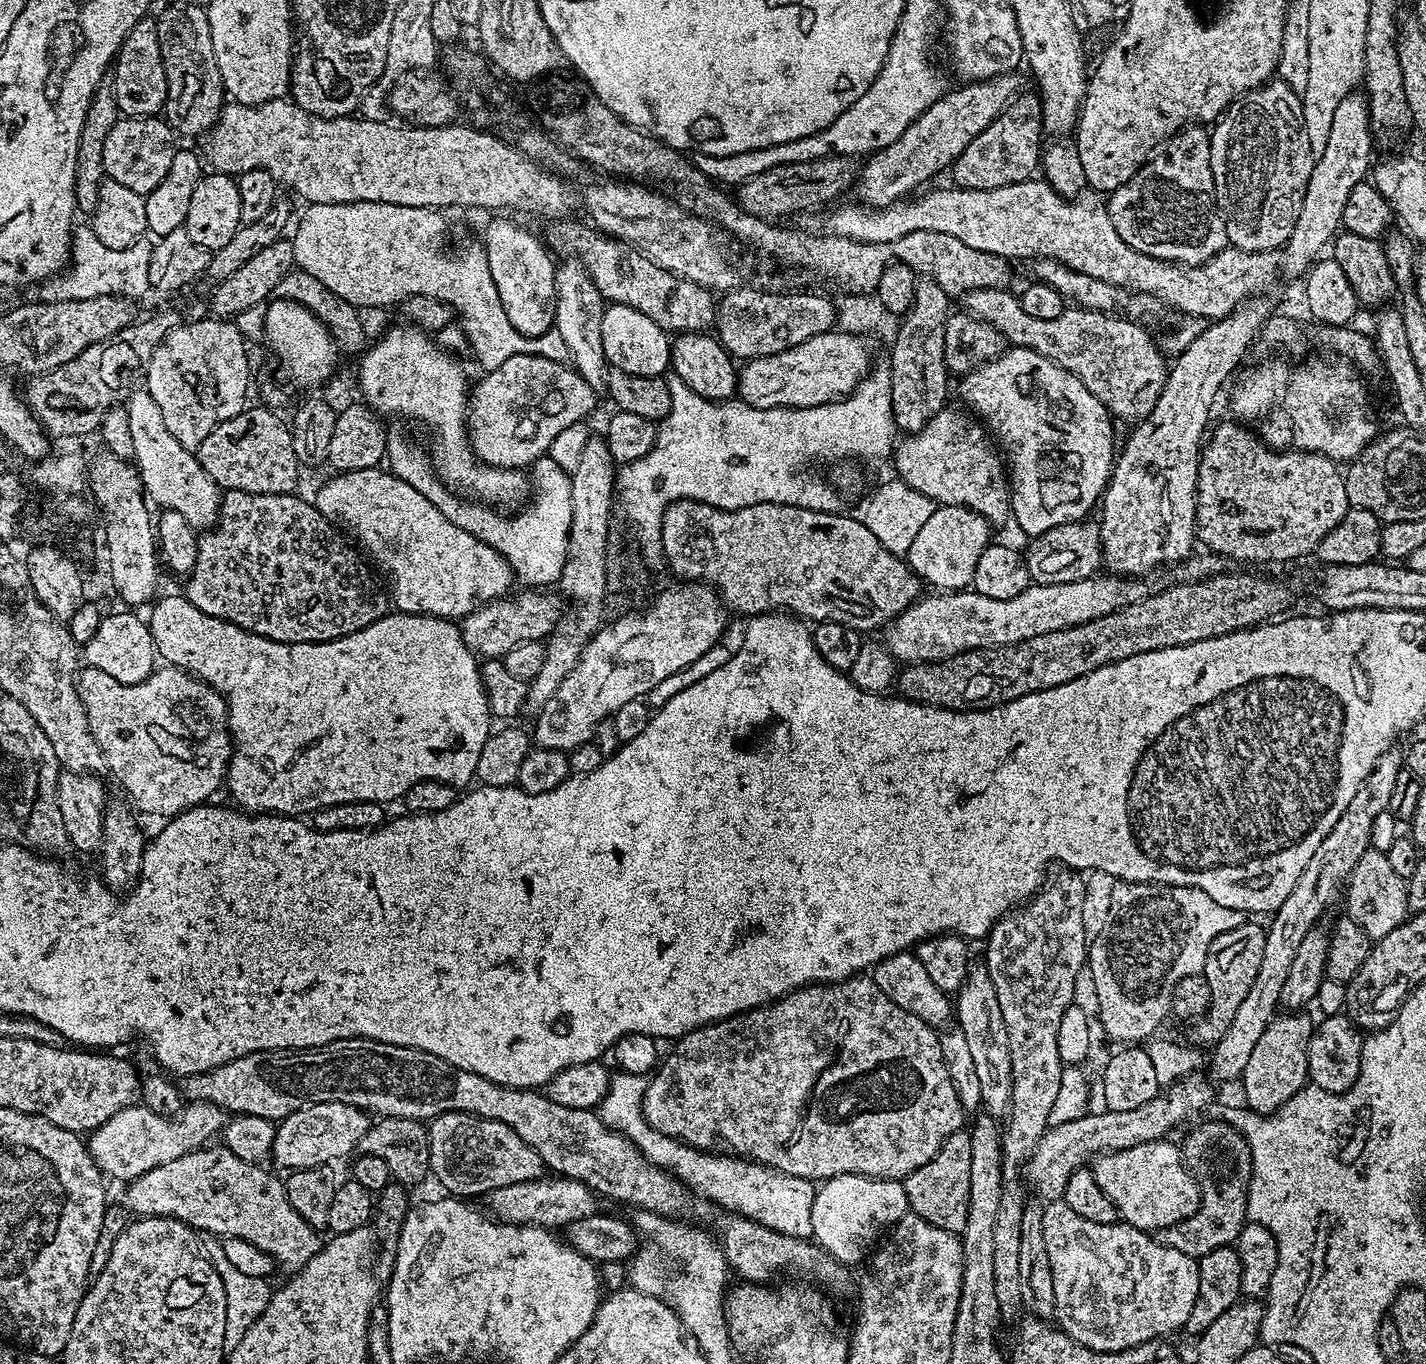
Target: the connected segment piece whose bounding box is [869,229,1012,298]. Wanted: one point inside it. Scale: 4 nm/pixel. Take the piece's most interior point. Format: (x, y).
(958, 268)

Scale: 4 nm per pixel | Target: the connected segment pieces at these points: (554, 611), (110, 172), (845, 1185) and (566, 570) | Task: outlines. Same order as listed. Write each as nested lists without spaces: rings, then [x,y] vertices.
[[[528,588],[517,596],[503,597],[488,605],[481,605],[475,611],[461,619],[460,637],[471,652],[484,658],[503,658],[512,649],[528,642],[547,639],[558,625],[562,615],[562,604],[548,592]]]
[[[130,116],[117,120],[114,130],[106,134],[106,146],[102,146],[102,162],[104,176],[114,182],[122,182],[134,190],[139,196],[145,197],[166,178],[166,170],[170,170],[170,162],[174,162],[174,154],[178,150],[177,133],[167,119],[156,116]]]
[[[847,1173],[832,1176],[816,1188],[813,1200],[813,1237],[838,1264],[851,1266],[877,1247],[875,1236],[909,1215],[908,1199],[899,1179],[881,1180]]]
[[[600,436],[589,437],[578,468],[571,475],[573,516],[568,538],[568,556],[561,574],[558,588],[571,601],[580,598],[584,610],[598,606],[600,599],[605,599],[606,589],[602,587],[602,575],[607,572],[608,534],[612,500],[616,498],[616,464],[609,453],[607,441]]]

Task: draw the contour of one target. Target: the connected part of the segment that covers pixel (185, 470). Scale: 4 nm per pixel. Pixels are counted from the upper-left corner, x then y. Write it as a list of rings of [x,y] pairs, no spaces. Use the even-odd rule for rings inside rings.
[[[133,387],[126,401],[126,407],[129,414],[131,439],[134,442],[134,464],[138,469],[140,482],[144,486],[147,499],[153,505],[161,504],[159,507],[164,510],[178,511],[178,502],[182,502],[182,498],[184,498],[184,504],[192,504],[192,506],[198,504],[198,508],[200,508],[200,490],[194,492],[192,488],[215,486],[210,474],[206,474],[204,464],[189,449],[184,448],[182,442],[178,442],[178,438],[174,438],[174,434],[170,434],[170,430],[166,430],[166,422],[162,422],[162,410],[158,410],[158,402],[154,402],[147,387]]]

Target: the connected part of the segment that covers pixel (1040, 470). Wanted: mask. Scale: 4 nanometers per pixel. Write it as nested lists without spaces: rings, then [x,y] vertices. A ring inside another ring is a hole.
[[[1012,346],[1007,350],[1009,352],[1005,356],[1000,356],[989,364],[981,363],[965,375],[959,381],[960,396],[1002,449],[1010,469],[1011,519],[1014,524],[1016,520],[1017,526],[1025,532],[1026,537],[1033,538],[1052,527],[1083,521],[1095,504],[1097,507],[1098,501],[1104,495],[1104,489],[1108,487],[1108,477],[1112,474],[1114,420],[1108,407],[1098,402],[1098,398],[1094,398],[1094,394],[1086,390],[1084,383],[1062,366],[1029,348]]]

